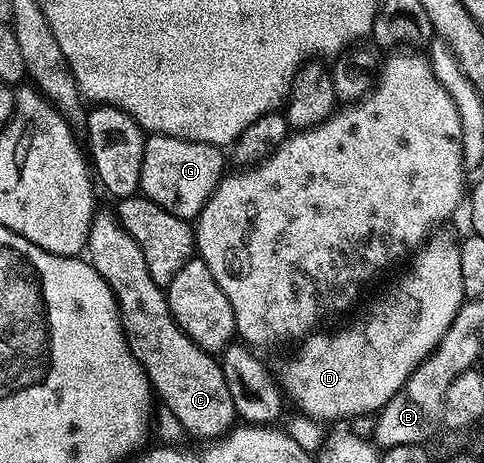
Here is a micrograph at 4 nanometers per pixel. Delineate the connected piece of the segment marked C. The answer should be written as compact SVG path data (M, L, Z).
M99 209L94 215L88 240L88 261L110 285L118 301L118 314L126 331L130 350L146 373L153 393L162 397L169 417L180 420L191 437L210 442L223 437L236 422L232 396L224 384L224 372L219 359L211 351L201 350L176 324L171 316L166 291L148 276L144 252L118 223L117 213Z

